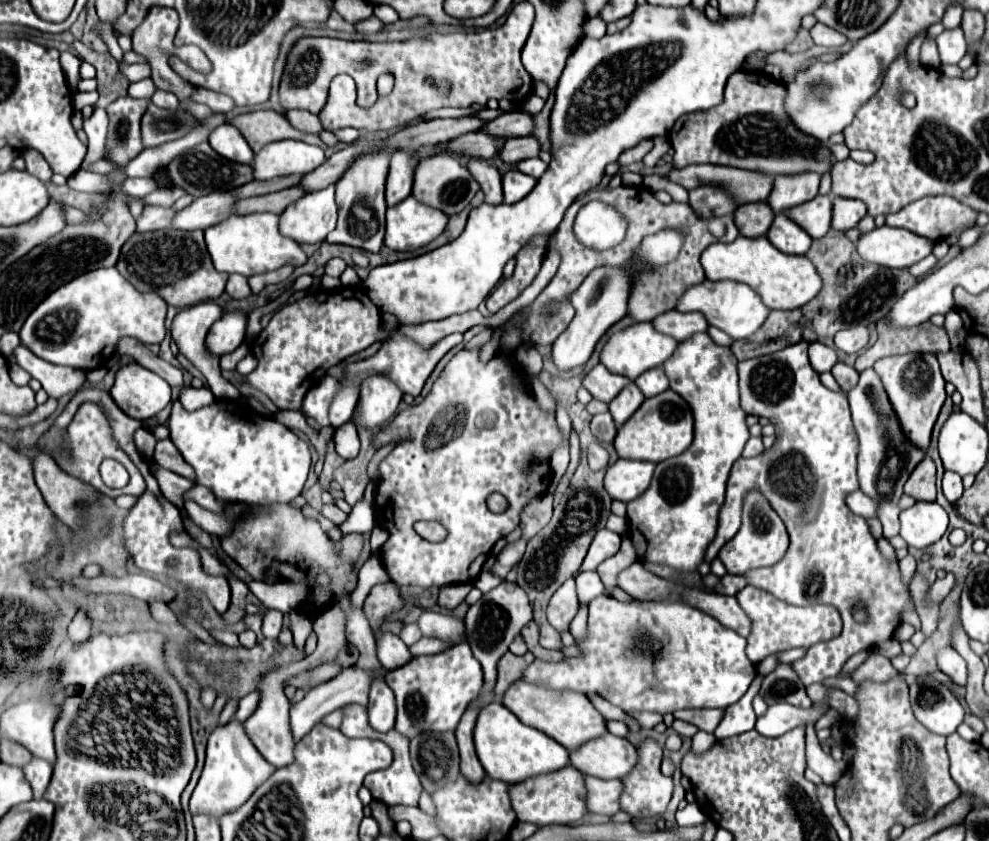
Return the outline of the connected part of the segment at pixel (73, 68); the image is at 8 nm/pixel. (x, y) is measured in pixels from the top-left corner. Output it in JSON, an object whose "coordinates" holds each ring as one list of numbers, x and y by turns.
{"coordinates":[[61,52,59,62,61,62,61,68,63,68,65,76,67,76,67,82,69,82,71,90,75,90,75,86,77,86,77,82,79,82,79,66,81,66,81,58,77,58,77,56,71,54,71,52]]}

